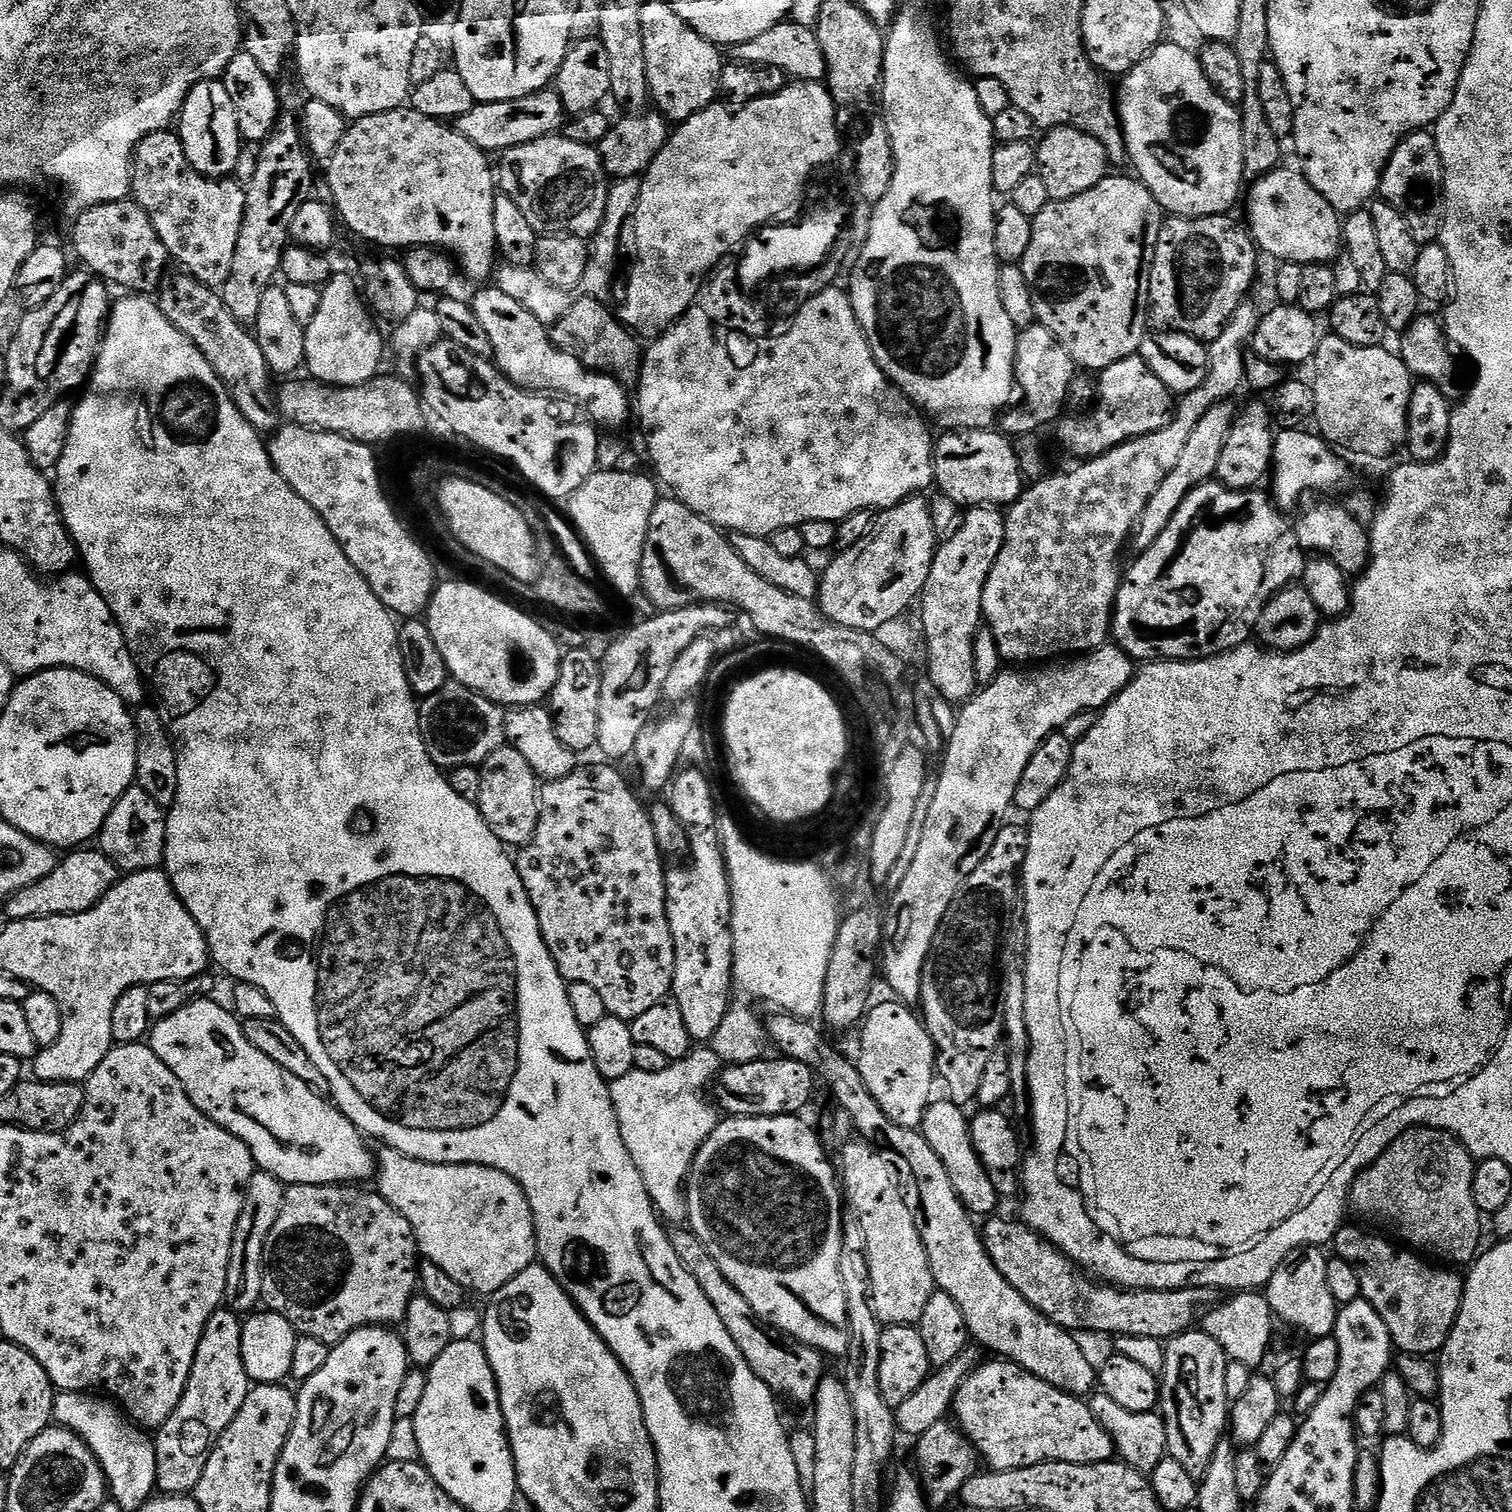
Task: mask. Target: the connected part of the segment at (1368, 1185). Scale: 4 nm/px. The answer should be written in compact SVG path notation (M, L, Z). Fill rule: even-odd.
M1419 1126L1409 1128L1408 1131L1403 1132L1401 1136L1394 1138L1394 1142L1390 1142L1387 1150L1385 1150L1370 1167L1360 1171L1360 1175L1356 1177L1356 1181L1352 1183L1352 1188L1348 1191L1348 1202L1351 1211L1356 1211L1362 1219L1369 1220L1372 1224L1385 1224L1385 1226L1393 1232L1391 1235L1395 1237L1397 1241L1407 1245L1409 1249L1415 1250L1420 1254L1427 1254L1429 1257L1437 1256L1437 1258L1440 1259L1437 1261L1443 1262L1448 1266L1460 1266L1456 1264L1465 1264L1465 1266L1468 1266L1475 1261L1482 1248L1482 1245L1480 1245L1480 1220L1482 1220L1482 1214L1474 1202L1474 1170L1476 1166L1477 1161L1472 1159L1464 1143L1456 1139L1455 1136L1451 1136L1448 1132L1442 1131L1441 1128L1422 1128Z

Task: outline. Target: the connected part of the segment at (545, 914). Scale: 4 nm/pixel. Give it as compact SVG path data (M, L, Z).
M600 762L604 764L588 764L585 766L576 767L573 772L566 778L561 780L550 780L540 784L540 805L539 805L539 822L536 827L536 833L530 843L523 845L519 849L520 856L515 857L516 869L518 874L522 878L522 886L526 890L526 894L530 898L530 902L534 906L534 914L538 918L538 926L542 930L542 938L546 942L546 946L550 950L550 954L554 958L554 962L558 966L561 976L564 977L568 984L577 984L578 982L586 982L586 986L591 986L592 989L598 990L599 996L602 998L602 1002L606 1002L606 1010L609 1016L617 1016L626 1021L632 1021L634 1018L638 1018L638 1014L646 1014L646 1010L651 1010L653 1006L665 1003L669 999L672 991L672 979L674 978L674 938L670 934L670 922L668 921L668 915L666 914L666 886L668 885L666 879L666 860L665 857L660 855L660 847L658 842L654 838L654 828L652 826L652 817L647 807L643 808L640 805L640 800L634 793L628 789L628 784L624 780L624 776L619 772L619 767L612 765L608 762Z

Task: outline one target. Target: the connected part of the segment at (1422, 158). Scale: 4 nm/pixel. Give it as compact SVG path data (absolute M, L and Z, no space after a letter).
M1428 130L1410 133L1396 147L1392 157L1388 159L1388 165L1384 167L1384 173L1380 179L1379 195L1382 197L1383 203L1394 205L1404 215L1406 222L1410 225L1410 231L1414 233L1414 238L1421 246L1435 245L1440 239L1442 208L1438 203L1438 193L1441 191L1443 182L1444 167L1442 166L1442 158L1438 154L1435 135Z

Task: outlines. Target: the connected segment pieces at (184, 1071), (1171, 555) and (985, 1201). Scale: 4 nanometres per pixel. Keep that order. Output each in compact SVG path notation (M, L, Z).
M201 998L192 1004L182 1006L182 1010L178 1010L178 1014L170 1014L170 1018L155 1021L150 1029L150 1045L154 1054L174 1072L178 1082L182 1082L182 1090L186 1090L190 1102L194 1102L194 1106L198 1106L198 1110L202 1110L202 1114L206 1114L206 1118L210 1118L219 1128L225 1128L230 1134L234 1134L242 1142L246 1142L257 1169L269 1172L271 1176L278 1178L286 1186L290 1184L346 1184L352 1186L357 1182L371 1181L377 1171L378 1160L374 1152L368 1149L369 1141L353 1126L350 1118L346 1118L340 1113L339 1108L327 1095L317 1092L315 1088L302 1082L302 1078L294 1078L294 1074L290 1074L290 1070L282 1070L282 1066L278 1066L278 1062L266 1058L266 1054L262 1054L262 1050L258 1050L258 1046L252 1045L250 1038L246 1038L243 1023L227 1007L225 1008L220 1004L215 1004L212 998Z
M1219 482L1200 484L1190 494L1186 494L1184 501L1178 506L1174 518L1158 534L1158 538L1146 551L1139 553L1135 558L1136 562L1132 569L1127 569L1120 581L1120 589L1116 595L1116 607L1112 617L1111 639L1114 644L1120 647L1128 656L1136 662L1144 662L1153 652L1153 657L1166 660L1202 660L1205 656L1220 656L1223 652L1234 650L1238 646L1249 643L1253 639L1254 629L1260 623L1260 615L1264 604L1273 596L1282 591L1283 588L1295 585L1304 575L1306 553L1300 547L1296 537L1295 527L1287 520L1285 513L1274 503L1273 497L1264 490L1249 490L1246 492L1233 492L1226 485Z
M951 1098L933 1099L929 1103L924 1117L919 1126L919 1131L924 1133L926 1142L930 1142L930 1150L942 1158L942 1166L946 1166L946 1174L950 1174L950 1182L964 1203L965 1208L976 1218L988 1218L998 1203L994 1190L994 1182L990 1182L990 1174L984 1169L984 1164L974 1150L974 1142L970 1138L970 1116L961 1105L956 1104Z

